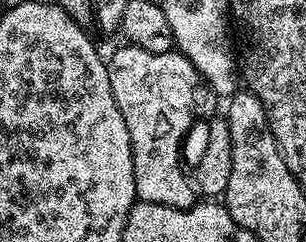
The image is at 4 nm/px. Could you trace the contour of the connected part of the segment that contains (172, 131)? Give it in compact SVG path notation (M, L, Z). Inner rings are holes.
M129 44L122 47L108 58L108 80L112 84L112 96L116 100L116 108L120 108L120 116L124 116L124 124L128 128L128 136L132 144L134 157L134 179L138 198L152 204L164 204L172 208L186 210L195 205L195 187L191 179L182 171L182 141L190 130L197 114L210 110L216 101L213 93L207 92L208 87L198 74L198 69L182 54L171 52L144 52L144 48L136 48Z

